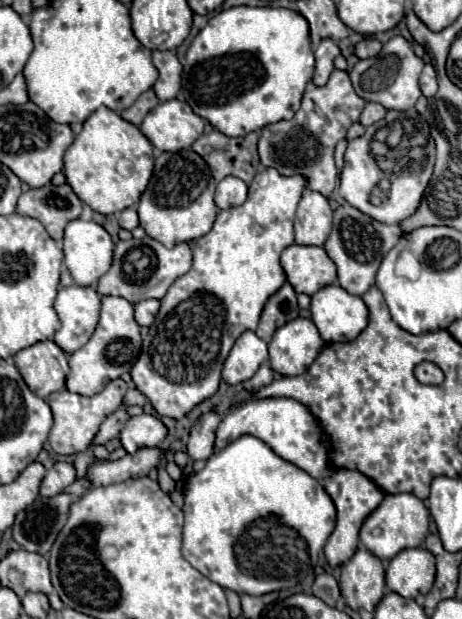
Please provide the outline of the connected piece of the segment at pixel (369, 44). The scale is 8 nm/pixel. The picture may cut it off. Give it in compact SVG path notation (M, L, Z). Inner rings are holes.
M366 37L366 39L362 39L360 43L356 43L354 53L356 53L358 59L366 59L366 57L374 57L374 55L378 55L380 49L382 49L382 43L380 43L378 39L374 39L374 37Z

